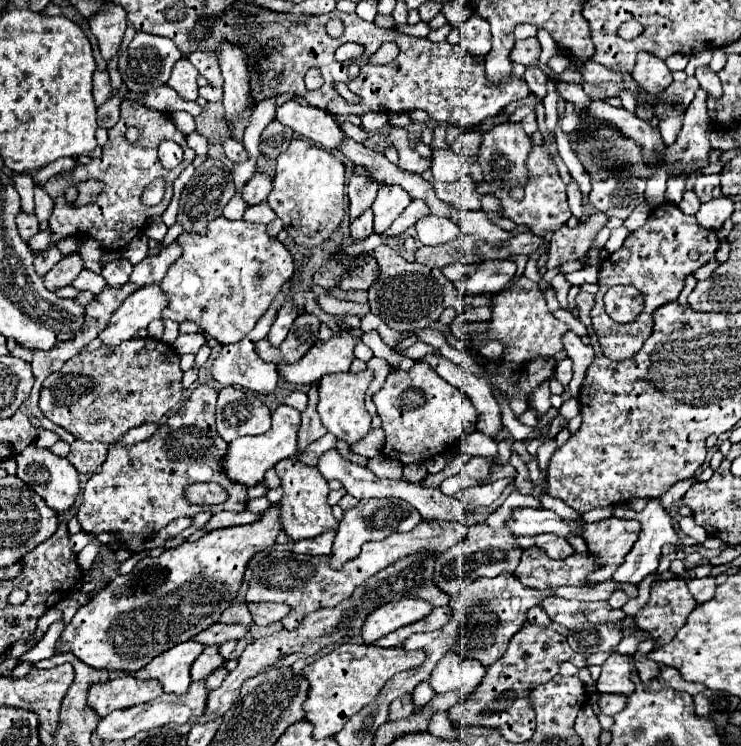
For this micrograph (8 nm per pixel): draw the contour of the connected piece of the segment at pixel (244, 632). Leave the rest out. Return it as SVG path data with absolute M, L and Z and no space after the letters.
M214 624L210 628L206 628L206 632L200 632L198 636L194 636L194 642L200 642L202 646L220 646L222 642L228 640L242 640L244 636L248 636L248 628L242 628L240 624Z

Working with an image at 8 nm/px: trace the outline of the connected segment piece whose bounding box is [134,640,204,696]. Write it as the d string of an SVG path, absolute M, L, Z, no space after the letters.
M188 640L186 644L174 646L168 652L162 652L152 662L148 662L142 670L134 676L138 680L158 680L168 694L186 694L192 680L190 680L190 666L202 654L202 646Z

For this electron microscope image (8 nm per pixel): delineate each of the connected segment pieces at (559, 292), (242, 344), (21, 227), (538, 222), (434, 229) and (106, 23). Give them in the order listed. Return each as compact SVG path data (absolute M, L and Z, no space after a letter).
M558 274L558 276L554 276L554 278L550 280L550 284L552 284L552 288L556 290L556 300L558 300L560 308L566 310L566 308L568 308L568 290L570 290L568 280L564 278L564 274Z
M290 280L282 284L280 294L272 300L270 308L264 312L264 316L256 322L256 326L254 326L254 328L252 328L252 330L250 330L250 332L248 332L248 334L246 334L240 342L222 346L222 350L220 350L218 358L214 360L214 366L212 366L212 376L214 376L214 380L216 380L216 382L220 382L222 386L240 386L240 388L244 388L244 390L250 390L250 392L256 392L256 394L264 394L264 396L274 392L274 388L278 386L278 372L276 372L276 364L274 364L274 362L264 362L264 360L256 354L254 344L256 344L256 340L266 338L266 334L270 332L270 326L272 326L272 324L274 324L274 320L276 320L278 310L280 310L280 306L284 304L284 298L286 298L286 294L288 294L290 286L292 286L292 282L290 282Z
M20 212L16 216L16 224L18 224L18 232L20 232L22 240L30 240L38 232L38 220L36 220L34 214Z
M542 146L532 148L532 152L526 160L526 168L528 168L528 172L526 172L528 182L524 186L522 200L514 200L506 188L492 188L486 182L480 182L476 186L476 192L480 196L494 194L500 200L500 212L502 212L504 218L512 220L514 224L528 226L534 236L544 236L546 232L554 232L554 230L562 228L568 222L568 218L572 216L572 212L568 208L568 202L566 202L566 184L562 182L554 160L550 158L550 154Z
M426 216L416 222L416 238L424 246L440 246L450 240L454 240L460 232L458 224L452 222L450 218L440 218L440 216Z
M110 2L110 8L106 8L106 12L102 12L102 16L94 16L94 20L90 20L90 28L98 40L102 58L106 62L110 62L116 56L120 42L124 38L124 32L126 32L124 8Z

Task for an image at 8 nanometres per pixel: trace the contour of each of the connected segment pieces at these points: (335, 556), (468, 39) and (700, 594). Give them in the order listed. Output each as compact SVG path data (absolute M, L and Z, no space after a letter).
M360 500L358 506L344 512L344 518L340 520L340 528L334 536L332 554L330 554L330 568L340 570L346 562L354 560L360 552L360 546L370 540L384 540L386 536L394 532L408 532L418 522L422 522L422 516L410 508L410 504L402 504L400 500Z
M470 16L462 26L462 46L478 62L490 52L490 26L480 16Z
M714 578L692 580L692 582L688 582L688 588L690 588L690 592L692 592L694 600L696 600L698 604L702 604L702 602L706 602L706 600L710 600L710 598L714 596L716 582L714 582Z

